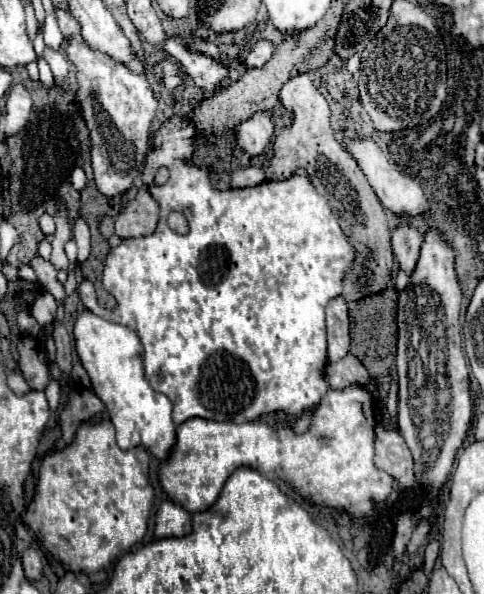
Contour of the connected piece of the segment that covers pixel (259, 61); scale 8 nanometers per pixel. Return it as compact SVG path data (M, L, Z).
M260 40L260 42L254 46L254 50L248 54L248 58L244 60L244 64L242 64L242 66L236 66L234 72L238 74L240 68L246 70L246 68L260 68L260 66L264 66L264 64L270 60L272 52L274 52L272 42L268 42L268 40Z

